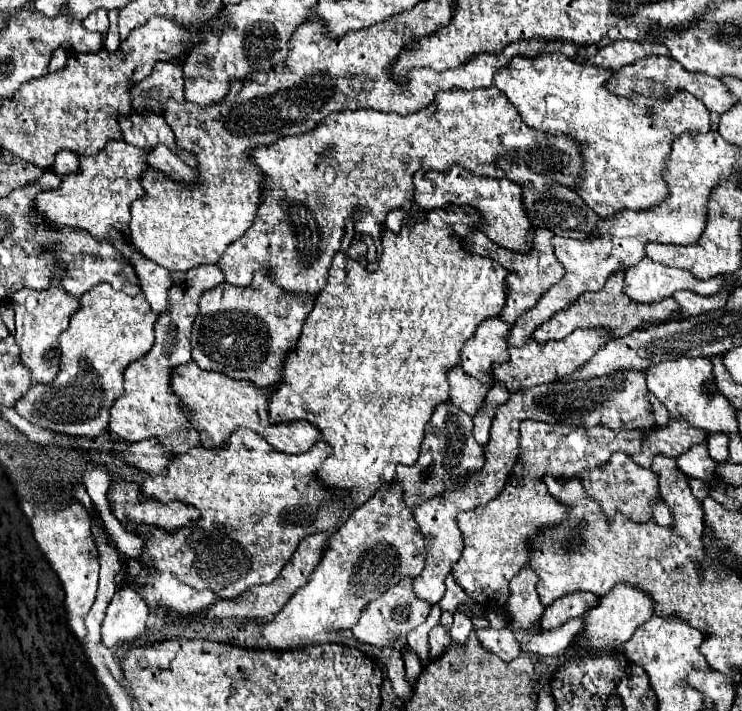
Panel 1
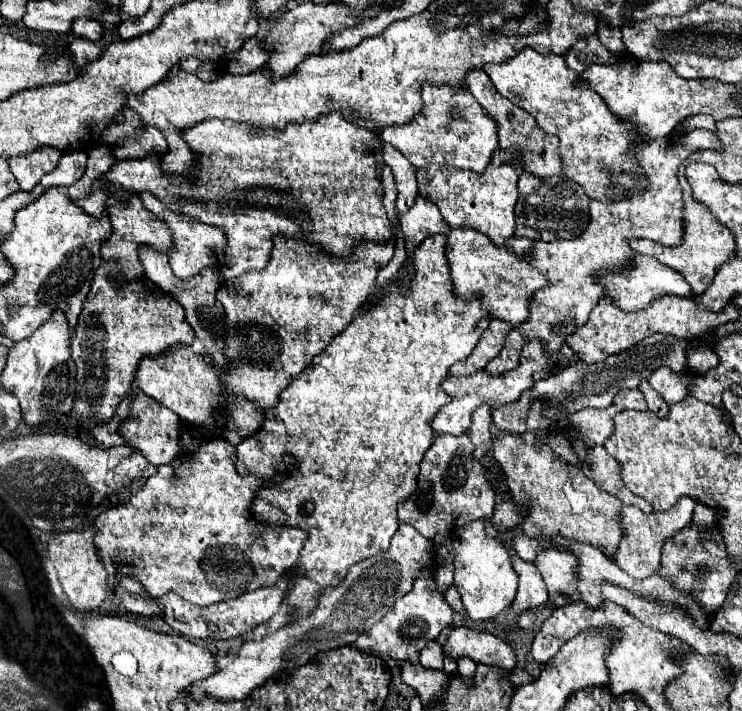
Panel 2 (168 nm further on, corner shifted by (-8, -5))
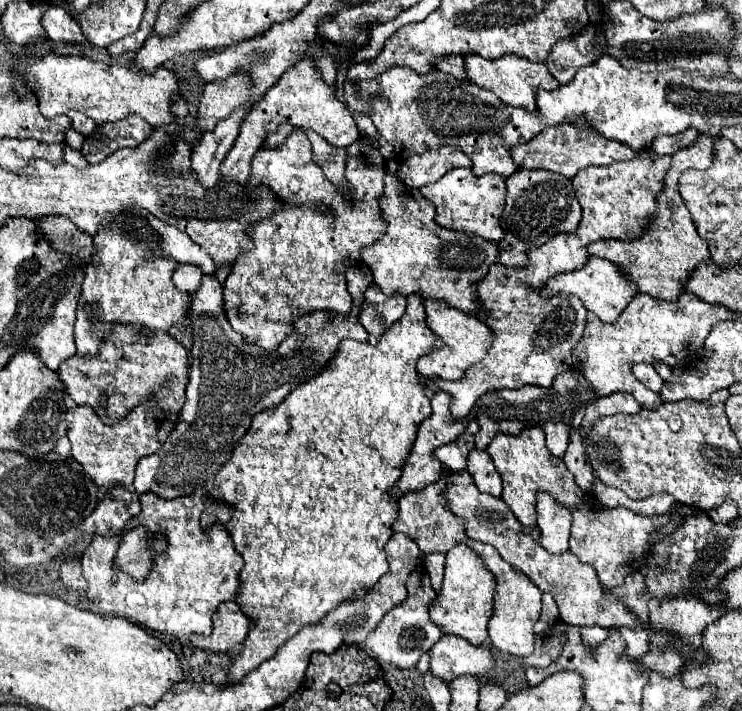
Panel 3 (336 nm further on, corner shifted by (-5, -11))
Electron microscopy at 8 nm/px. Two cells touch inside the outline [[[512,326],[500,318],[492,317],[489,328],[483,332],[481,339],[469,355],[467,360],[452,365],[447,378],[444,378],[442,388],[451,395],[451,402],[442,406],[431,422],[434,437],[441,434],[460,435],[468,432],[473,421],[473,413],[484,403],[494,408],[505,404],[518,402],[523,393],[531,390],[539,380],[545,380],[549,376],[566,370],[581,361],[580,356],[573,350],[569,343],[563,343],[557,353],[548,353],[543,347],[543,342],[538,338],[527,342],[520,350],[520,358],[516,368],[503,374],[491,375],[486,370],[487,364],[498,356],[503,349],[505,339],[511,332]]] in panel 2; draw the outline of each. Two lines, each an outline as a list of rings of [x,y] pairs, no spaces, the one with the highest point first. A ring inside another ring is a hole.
[[[492,317],[489,328],[483,332],[473,353],[467,360],[452,365],[449,375],[468,376],[477,373],[478,370],[486,369],[487,364],[500,354],[511,329],[512,326],[508,322]]]
[[[538,338],[527,342],[520,350],[520,358],[516,368],[503,374],[491,375],[486,369],[478,370],[477,373],[468,376],[447,375],[442,383],[442,388],[451,395],[451,402],[442,406],[431,422],[434,430],[434,437],[441,434],[460,435],[468,432],[473,421],[473,413],[484,403],[494,408],[505,404],[518,402],[523,393],[531,390],[539,380],[545,380],[549,376],[566,370],[577,362],[581,361],[580,356],[573,350],[569,343],[563,343],[557,353],[548,353],[543,347],[543,342]]]

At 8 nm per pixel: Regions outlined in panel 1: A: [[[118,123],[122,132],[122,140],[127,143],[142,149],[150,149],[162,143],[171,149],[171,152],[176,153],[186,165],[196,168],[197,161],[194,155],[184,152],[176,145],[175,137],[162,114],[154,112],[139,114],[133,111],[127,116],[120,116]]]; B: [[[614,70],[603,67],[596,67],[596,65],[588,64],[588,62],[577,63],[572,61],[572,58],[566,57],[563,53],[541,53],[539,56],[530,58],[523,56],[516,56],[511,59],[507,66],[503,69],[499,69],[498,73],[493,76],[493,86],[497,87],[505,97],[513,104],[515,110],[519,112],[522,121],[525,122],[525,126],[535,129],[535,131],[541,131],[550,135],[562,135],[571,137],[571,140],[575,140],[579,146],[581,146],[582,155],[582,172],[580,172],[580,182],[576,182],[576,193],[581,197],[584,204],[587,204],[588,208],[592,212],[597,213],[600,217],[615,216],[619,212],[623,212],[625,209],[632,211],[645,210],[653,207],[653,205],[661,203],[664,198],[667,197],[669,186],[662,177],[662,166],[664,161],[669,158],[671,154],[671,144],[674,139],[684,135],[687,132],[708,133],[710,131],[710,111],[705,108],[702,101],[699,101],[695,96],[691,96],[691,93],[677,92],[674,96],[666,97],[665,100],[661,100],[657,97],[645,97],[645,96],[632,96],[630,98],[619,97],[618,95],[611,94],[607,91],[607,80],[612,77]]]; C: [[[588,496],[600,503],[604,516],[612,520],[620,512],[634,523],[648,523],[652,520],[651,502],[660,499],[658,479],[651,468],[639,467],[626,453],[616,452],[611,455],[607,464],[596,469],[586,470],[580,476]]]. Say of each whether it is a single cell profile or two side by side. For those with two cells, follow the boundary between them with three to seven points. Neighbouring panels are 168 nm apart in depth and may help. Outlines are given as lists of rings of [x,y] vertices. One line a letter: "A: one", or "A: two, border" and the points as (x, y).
A: one
B: one
C: one

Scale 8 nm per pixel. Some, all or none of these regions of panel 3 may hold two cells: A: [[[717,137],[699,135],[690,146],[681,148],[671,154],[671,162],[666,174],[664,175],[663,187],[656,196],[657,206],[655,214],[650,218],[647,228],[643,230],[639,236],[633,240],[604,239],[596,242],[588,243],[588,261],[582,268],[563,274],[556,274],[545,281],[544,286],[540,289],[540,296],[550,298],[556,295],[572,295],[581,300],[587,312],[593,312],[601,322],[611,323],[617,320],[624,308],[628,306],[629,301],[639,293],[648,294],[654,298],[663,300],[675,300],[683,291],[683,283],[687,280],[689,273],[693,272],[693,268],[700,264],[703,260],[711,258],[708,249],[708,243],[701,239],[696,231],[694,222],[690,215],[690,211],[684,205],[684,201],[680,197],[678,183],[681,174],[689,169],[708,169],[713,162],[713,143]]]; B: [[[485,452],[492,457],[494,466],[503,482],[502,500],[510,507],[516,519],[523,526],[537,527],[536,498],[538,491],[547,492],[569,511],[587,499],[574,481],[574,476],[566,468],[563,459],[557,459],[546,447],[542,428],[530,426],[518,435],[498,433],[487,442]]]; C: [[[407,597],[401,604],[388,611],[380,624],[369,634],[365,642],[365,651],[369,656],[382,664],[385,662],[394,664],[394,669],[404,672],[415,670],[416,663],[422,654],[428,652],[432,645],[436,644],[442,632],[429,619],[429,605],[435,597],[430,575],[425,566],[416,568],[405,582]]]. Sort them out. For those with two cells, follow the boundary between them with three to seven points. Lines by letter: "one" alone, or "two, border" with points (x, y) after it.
A: two, border (589, 256), (596, 255), (611, 261), (634, 284), (639, 292)
B: one
C: one

